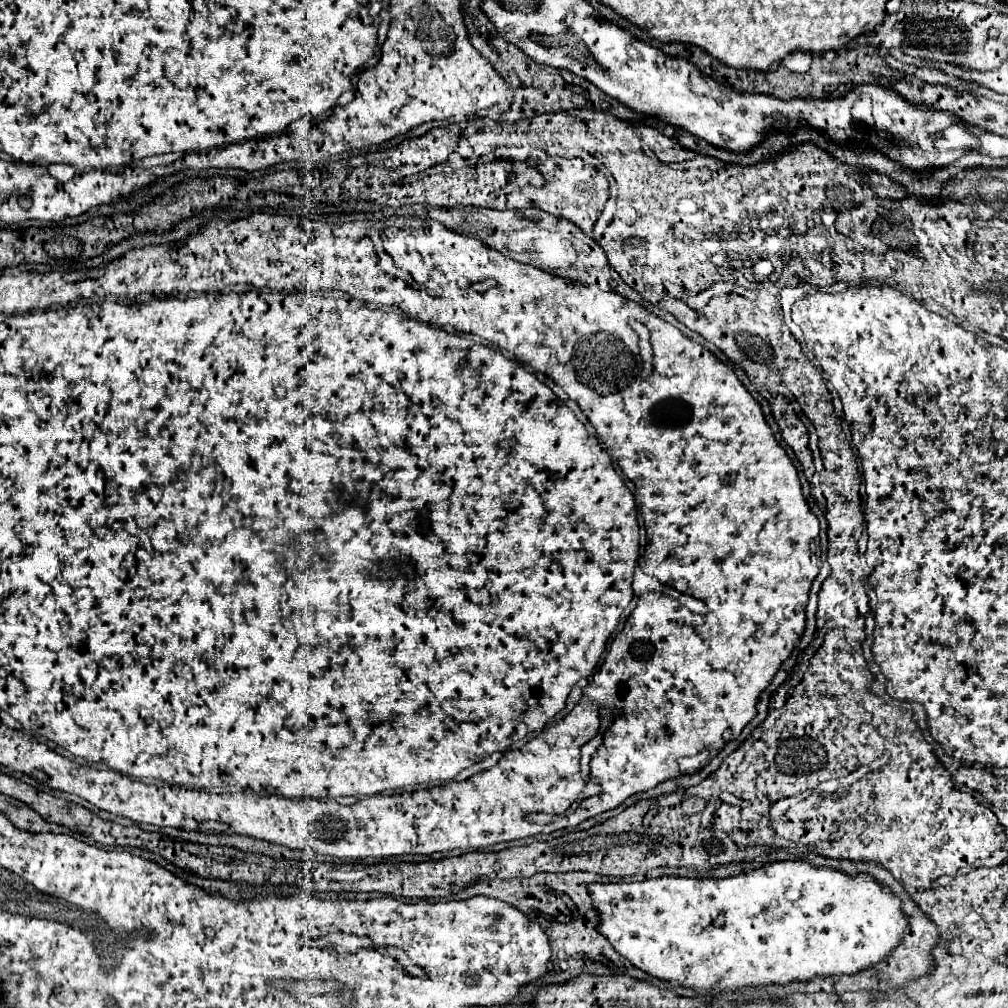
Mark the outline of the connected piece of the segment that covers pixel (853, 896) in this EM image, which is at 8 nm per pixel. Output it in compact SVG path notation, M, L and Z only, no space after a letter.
M780 861L780 863L770 863L762 869L748 871L744 875L734 875L722 881L696 881L696 879L686 879L686 877L658 877L658 879L648 879L640 883L594 883L588 885L594 907L600 911L600 927L598 931L608 937L608 941L614 945L614 949L628 957L632 965L638 969L646 971L648 975L654 975L658 979L666 979L672 983L680 983L686 987L692 987L696 993L700 991L712 991L712 989L740 989L740 987L750 987L750 985L770 985L770 983L788 983L796 979L812 979L816 975L834 975L834 973L846 973L854 975L866 967L876 965L878 961L884 961L888 953L902 941L904 929L908 925L906 915L900 909L900 901L896 895L886 889L882 883L874 881L868 875L856 875L848 877L846 873L838 873L834 869L826 867L812 867L804 861Z

